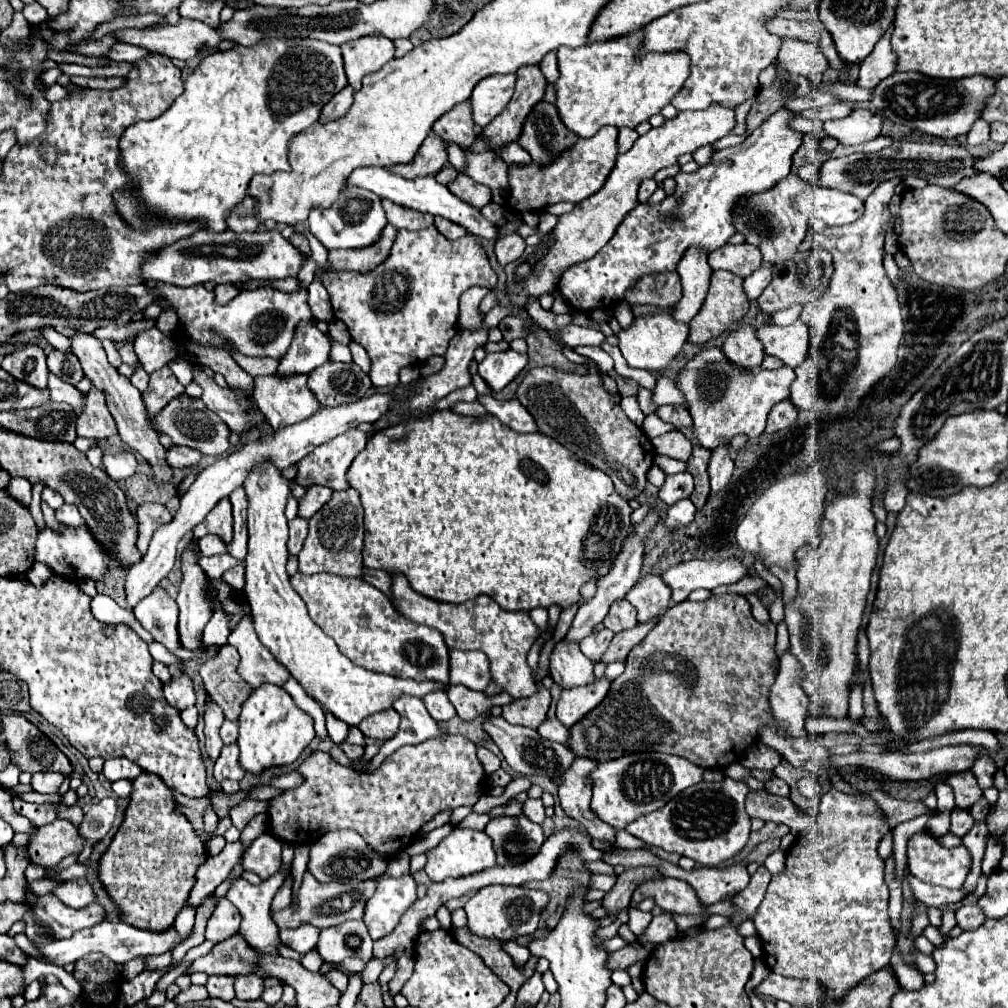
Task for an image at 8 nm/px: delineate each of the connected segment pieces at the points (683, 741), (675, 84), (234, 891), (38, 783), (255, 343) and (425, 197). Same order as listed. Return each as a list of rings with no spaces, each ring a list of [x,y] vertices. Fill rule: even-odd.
[[[724,594],[710,596],[704,602],[684,600],[674,604],[662,614],[654,630],[630,650],[624,674],[612,680],[602,704],[570,728],[570,750],[596,758],[598,762],[632,752],[668,752],[700,768],[726,768],[738,762],[744,752],[758,742],[758,730],[764,726],[774,728],[782,738],[790,738],[786,730],[778,726],[768,700],[770,686],[778,674],[776,662],[776,624],[772,620],[764,624],[758,622],[744,596]]]
[[[644,30],[626,36],[590,42],[582,48],[558,48],[560,78],[556,82],[556,106],[562,122],[582,138],[594,136],[602,126],[636,128],[658,114],[682,90],[690,76],[690,56],[674,52],[640,52]]]
[[[284,866],[276,872],[276,876],[268,878],[262,882],[262,886],[252,886],[248,880],[244,880],[242,876],[238,876],[234,880],[234,884],[230,886],[226,898],[240,910],[242,914],[242,926],[240,926],[240,934],[246,938],[246,942],[250,946],[256,946],[256,950],[268,950],[270,954],[278,954],[278,926],[272,922],[270,918],[270,902],[274,898],[274,894],[278,892],[278,888],[284,882]]]
[[[38,772],[38,774],[32,774],[32,788],[36,792],[40,792],[40,794],[58,792],[62,782],[64,782],[64,776],[56,774],[56,772]]]
[[[154,282],[158,292],[164,296],[166,304],[172,304],[178,310],[180,326],[188,332],[192,342],[198,344],[214,344],[222,346],[222,340],[228,338],[236,350],[246,356],[268,356],[280,360],[296,332],[300,322],[316,324],[308,304],[308,290],[298,290],[292,294],[278,292],[272,288],[258,288],[258,290],[242,290],[236,298],[232,298],[226,306],[214,304],[214,292],[206,290],[204,286],[192,288],[178,288],[178,286],[164,286]],[[214,330],[218,336],[214,336]]]
[[[356,168],[346,178],[346,186],[366,188],[366,190],[374,192],[380,198],[392,200],[394,204],[400,204],[400,206],[406,206],[406,208],[412,208],[412,210],[418,210],[418,212],[428,212],[428,214],[434,214],[434,216],[444,216],[444,218],[448,218],[448,220],[464,226],[468,232],[472,232],[472,234],[476,234],[480,238],[486,238],[486,240],[494,240],[496,234],[498,234],[498,228],[492,222],[488,222],[480,214],[480,210],[476,210],[474,206],[468,206],[466,202],[462,202],[460,198],[456,198],[446,186],[438,184],[434,180],[434,176],[406,180],[406,178],[400,178],[396,174],[390,174],[386,168]]]

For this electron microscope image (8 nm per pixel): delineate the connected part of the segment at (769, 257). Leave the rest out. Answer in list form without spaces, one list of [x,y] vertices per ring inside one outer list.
[[[790,174],[776,186],[776,190],[768,190],[768,194],[758,194],[756,198],[744,198],[740,204],[740,210],[736,210],[736,230],[746,236],[748,244],[754,244],[762,250],[764,262],[786,262],[792,260],[792,254],[796,254],[798,246],[806,238],[808,230],[808,218],[794,210],[792,198],[800,192],[806,192],[810,184],[800,180],[796,174]]]

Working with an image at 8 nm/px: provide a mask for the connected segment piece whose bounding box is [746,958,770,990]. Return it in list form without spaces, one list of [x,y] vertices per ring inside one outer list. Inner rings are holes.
[[[756,958],[756,968],[754,968],[754,972],[752,972],[752,976],[750,976],[750,980],[748,980],[748,986],[746,986],[746,990],[752,990],[752,986],[756,986],[756,984],[760,984],[766,976],[770,974],[770,970],[768,970],[768,966],[760,960],[760,958]]]

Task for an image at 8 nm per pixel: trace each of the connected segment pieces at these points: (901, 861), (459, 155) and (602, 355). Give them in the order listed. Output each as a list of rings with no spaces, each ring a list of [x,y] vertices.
[[[928,814],[900,822],[898,826],[892,828],[892,858],[896,864],[896,880],[902,882],[902,874],[906,868],[906,842],[914,832],[922,832],[929,818]]]
[[[446,142],[446,146],[448,146],[448,162],[450,162],[450,166],[454,166],[458,172],[462,172],[462,166],[464,166],[464,152],[460,150],[458,144]]]
[[[578,346],[578,348],[574,348],[574,352],[592,358],[604,374],[610,374],[610,372],[614,370],[614,362],[612,362],[610,354],[606,354],[606,352],[604,352],[602,348],[598,348],[598,346]]]

